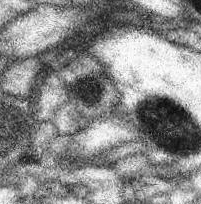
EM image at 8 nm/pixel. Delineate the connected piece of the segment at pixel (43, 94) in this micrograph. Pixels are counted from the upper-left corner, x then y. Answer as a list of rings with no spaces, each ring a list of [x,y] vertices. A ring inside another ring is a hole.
[[[46,70],[33,97],[34,118],[52,122],[58,109],[69,101],[67,88],[58,72]]]

